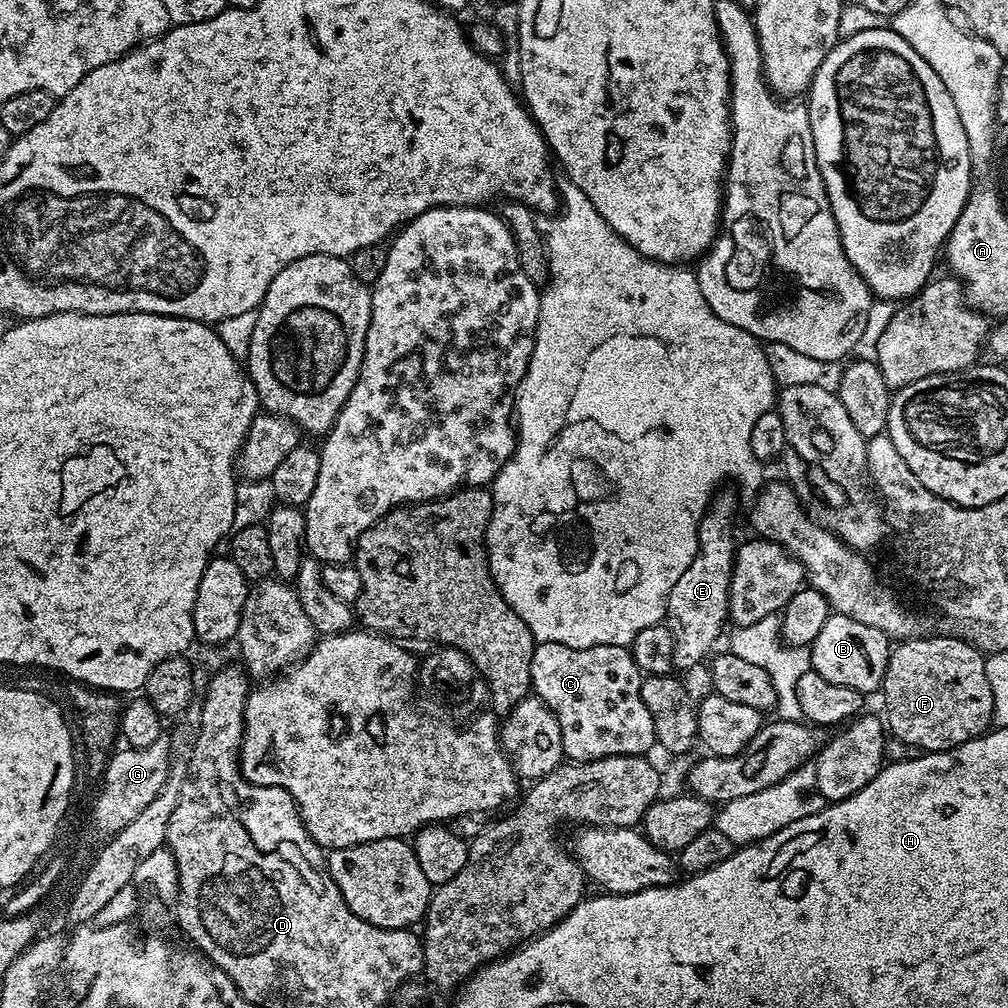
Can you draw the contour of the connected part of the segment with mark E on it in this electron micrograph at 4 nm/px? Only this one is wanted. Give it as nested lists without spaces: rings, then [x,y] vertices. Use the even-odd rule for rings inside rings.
[[[717,491],[712,501],[708,503],[707,510],[702,514],[698,526],[700,545],[694,562],[690,562],[690,566],[686,566],[686,571],[682,573],[682,578],[674,582],[668,595],[668,604],[664,607],[666,623],[674,638],[674,669],[676,670],[692,668],[695,664],[702,663],[704,659],[707,661],[708,651],[715,646],[716,639],[719,638],[720,631],[728,620],[728,586],[732,577],[732,562],[736,559],[738,539],[736,540],[736,532],[732,529],[732,523],[736,520],[736,496],[732,492],[724,491]]]

